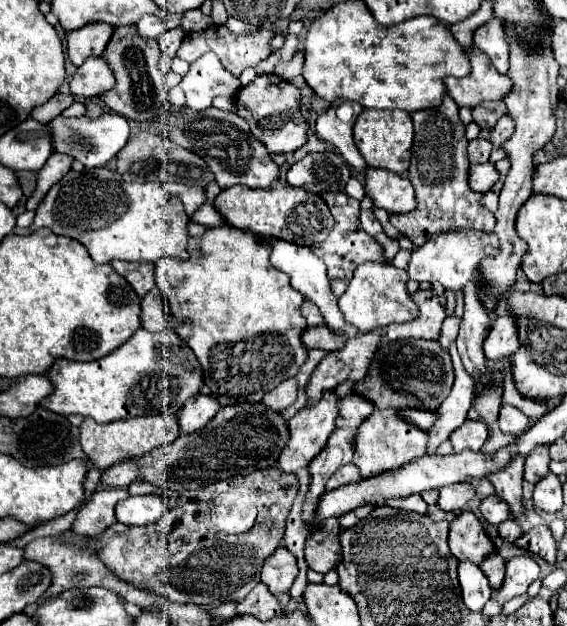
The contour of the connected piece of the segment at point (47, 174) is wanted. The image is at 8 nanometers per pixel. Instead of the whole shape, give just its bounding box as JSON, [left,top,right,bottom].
[26,153,74,211]

